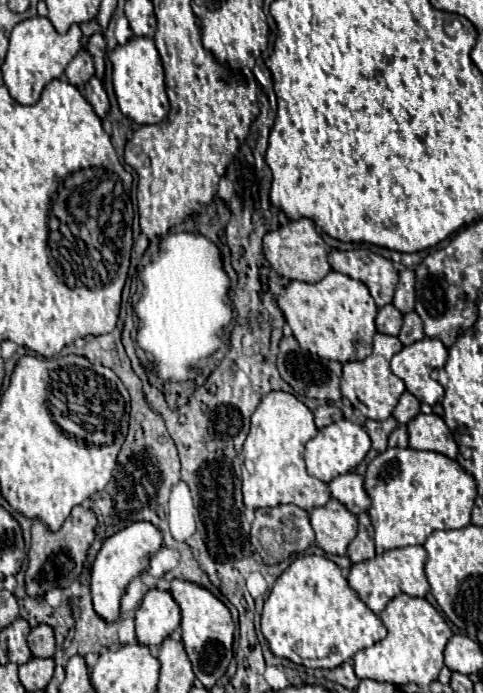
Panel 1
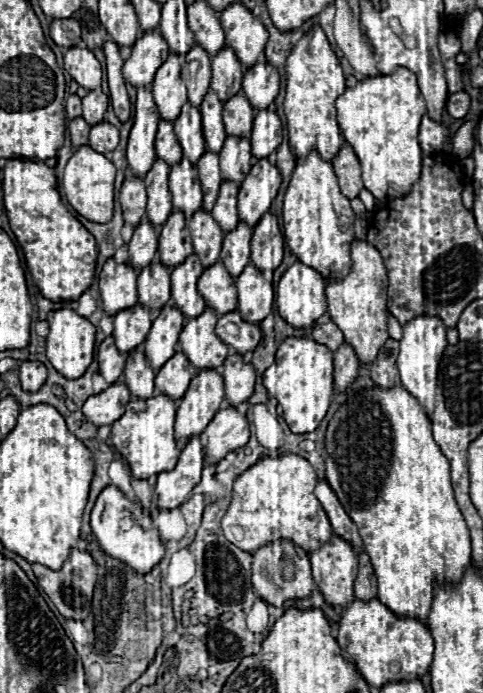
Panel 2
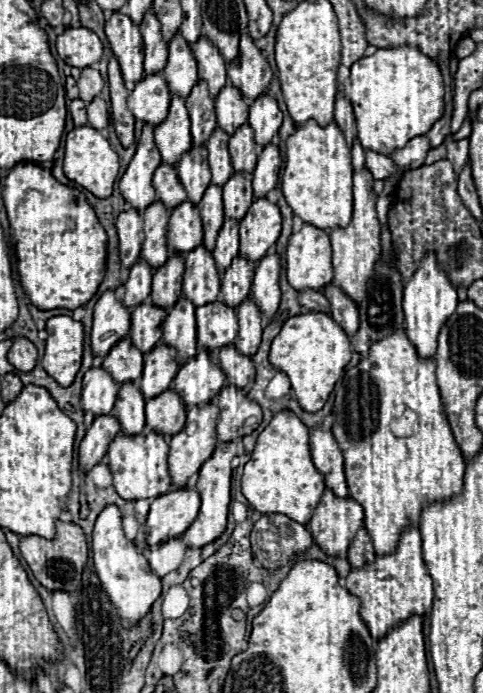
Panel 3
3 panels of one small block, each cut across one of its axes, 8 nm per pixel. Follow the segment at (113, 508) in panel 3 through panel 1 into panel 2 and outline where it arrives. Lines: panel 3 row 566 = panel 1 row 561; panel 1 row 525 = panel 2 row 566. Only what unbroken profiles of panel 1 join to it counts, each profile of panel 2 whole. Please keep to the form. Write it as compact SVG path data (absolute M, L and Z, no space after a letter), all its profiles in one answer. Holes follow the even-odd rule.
M106 486L98 500L96 506L92 508L90 516L90 526L92 532L96 534L98 544L102 550L122 562L126 562L130 568L136 572L150 572L154 564L158 564L164 556L164 542L158 538L158 530L154 530L154 524L150 518L144 518L144 508L138 506L136 502L130 502L116 486Z

